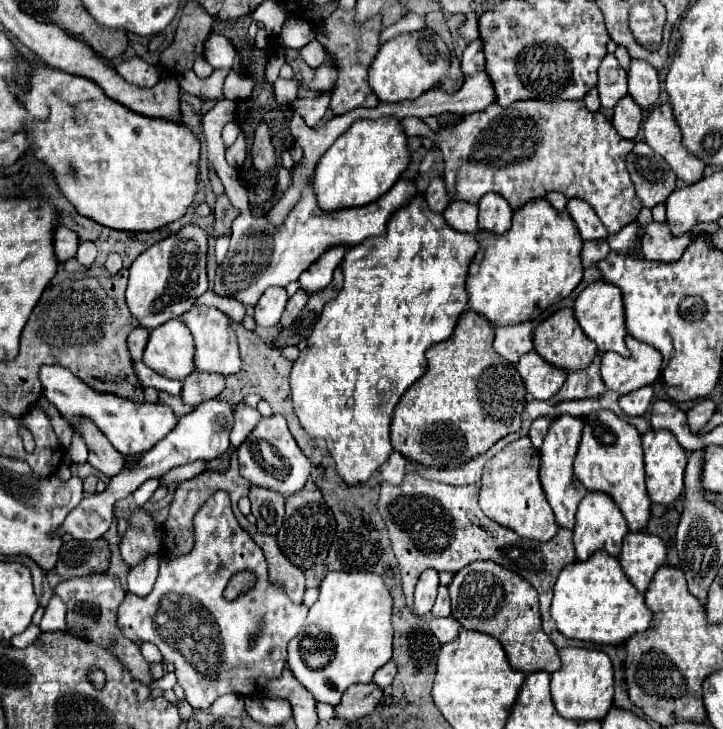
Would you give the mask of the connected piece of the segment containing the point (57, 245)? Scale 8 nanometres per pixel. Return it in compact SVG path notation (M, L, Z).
M56 227L54 231L54 249L56 249L56 257L58 261L68 261L68 259L74 259L76 257L76 251L78 251L78 245L80 245L80 239L76 237L76 233L72 233L72 229L68 227Z

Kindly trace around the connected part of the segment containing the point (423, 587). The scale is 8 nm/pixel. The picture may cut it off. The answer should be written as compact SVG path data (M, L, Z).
M428 569L420 575L418 585L416 585L416 593L414 593L414 613L416 615L426 615L430 613L436 593L438 593L438 571L436 569Z

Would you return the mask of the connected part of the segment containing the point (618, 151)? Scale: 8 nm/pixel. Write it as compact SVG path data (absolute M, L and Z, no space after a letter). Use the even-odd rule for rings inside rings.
M516 101L516 105L502 107L490 105L486 111L460 117L456 125L432 131L421 119L406 117L401 120L407 137L423 136L434 141L444 155L444 181L452 199L478 203L486 193L506 197L512 209L520 209L532 199L540 199L550 191L560 191L568 199L584 199L598 213L608 233L620 231L624 225L634 223L642 201L636 197L632 179L626 169L626 157L632 151L632 141L620 137L610 119L602 111L588 111L584 101L544 103L544 101Z

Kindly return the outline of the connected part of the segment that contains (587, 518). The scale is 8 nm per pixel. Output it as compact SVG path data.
M598 491L584 495L576 513L576 527L574 527L574 547L576 547L578 561L586 561L596 551L606 551L612 557L618 557L626 533L628 533L626 519L622 517L618 505L608 495Z

